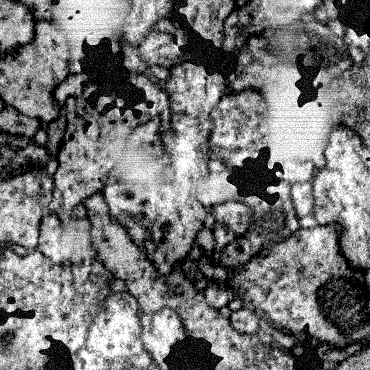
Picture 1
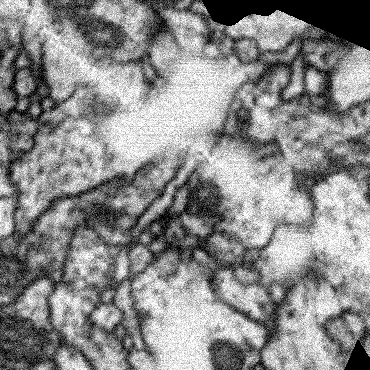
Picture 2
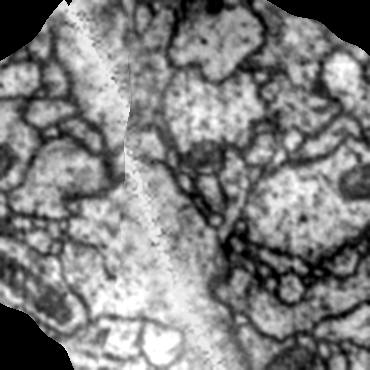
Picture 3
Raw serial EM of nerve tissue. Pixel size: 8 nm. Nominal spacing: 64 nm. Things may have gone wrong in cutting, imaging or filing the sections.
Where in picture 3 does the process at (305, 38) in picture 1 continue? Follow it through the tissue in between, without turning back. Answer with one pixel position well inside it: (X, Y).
(216, 32)

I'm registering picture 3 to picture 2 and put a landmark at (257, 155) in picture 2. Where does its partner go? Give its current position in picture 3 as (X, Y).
(158, 112)

